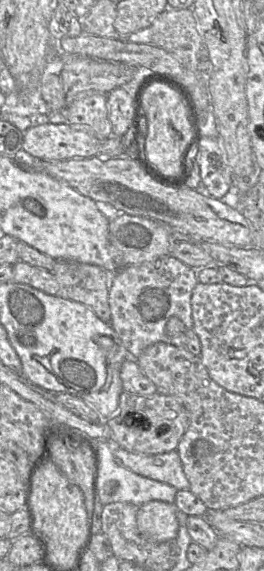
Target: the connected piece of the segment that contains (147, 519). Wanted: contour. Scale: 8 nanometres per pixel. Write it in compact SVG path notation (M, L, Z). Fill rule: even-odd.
M160 500L142 504L137 512L137 528L143 538L150 542L176 539L178 534L177 508Z

